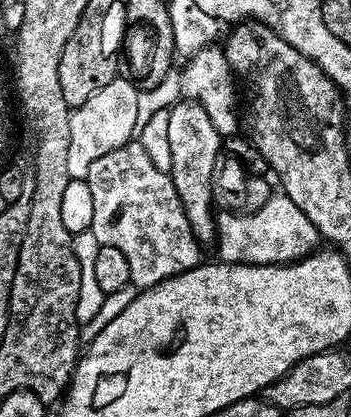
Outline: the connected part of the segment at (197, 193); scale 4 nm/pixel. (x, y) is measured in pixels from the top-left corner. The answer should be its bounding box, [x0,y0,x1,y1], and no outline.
[167,99,222,243]

